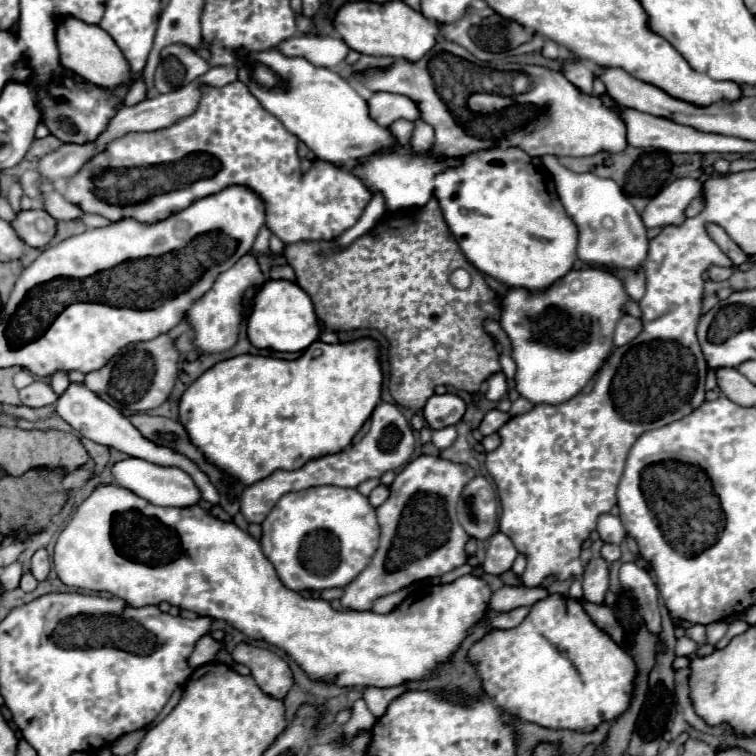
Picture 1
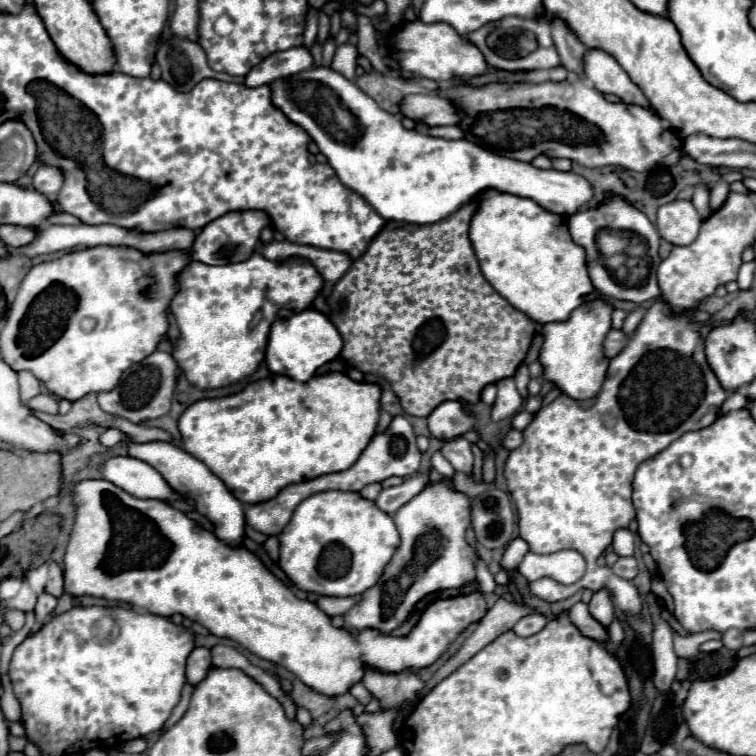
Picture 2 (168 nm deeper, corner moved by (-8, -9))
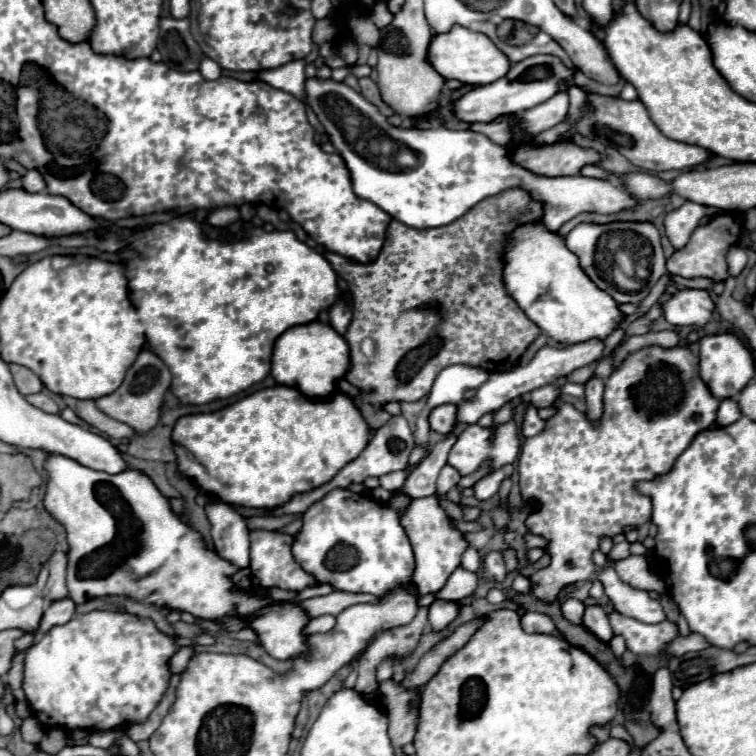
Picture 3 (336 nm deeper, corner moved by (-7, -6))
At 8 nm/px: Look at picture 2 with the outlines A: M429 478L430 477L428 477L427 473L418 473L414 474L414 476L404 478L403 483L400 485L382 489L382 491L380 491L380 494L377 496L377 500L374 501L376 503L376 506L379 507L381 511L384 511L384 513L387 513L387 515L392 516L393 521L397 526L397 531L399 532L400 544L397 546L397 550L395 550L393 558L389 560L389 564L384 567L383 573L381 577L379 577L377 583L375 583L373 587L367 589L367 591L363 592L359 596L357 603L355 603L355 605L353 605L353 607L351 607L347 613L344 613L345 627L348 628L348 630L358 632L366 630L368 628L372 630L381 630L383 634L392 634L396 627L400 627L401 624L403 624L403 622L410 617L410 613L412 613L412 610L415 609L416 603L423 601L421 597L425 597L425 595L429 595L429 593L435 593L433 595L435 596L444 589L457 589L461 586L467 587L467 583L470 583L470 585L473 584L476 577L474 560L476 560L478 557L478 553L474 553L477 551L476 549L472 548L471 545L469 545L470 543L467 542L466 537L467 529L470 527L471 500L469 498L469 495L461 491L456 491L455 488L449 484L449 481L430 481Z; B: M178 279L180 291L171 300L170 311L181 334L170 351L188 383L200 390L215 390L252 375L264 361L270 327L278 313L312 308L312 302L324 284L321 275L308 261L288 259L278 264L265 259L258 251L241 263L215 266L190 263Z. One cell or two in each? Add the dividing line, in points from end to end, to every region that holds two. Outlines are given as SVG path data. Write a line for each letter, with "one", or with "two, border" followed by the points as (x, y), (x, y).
A: two, border (430, 481), (410, 499), (391, 515)
B: one

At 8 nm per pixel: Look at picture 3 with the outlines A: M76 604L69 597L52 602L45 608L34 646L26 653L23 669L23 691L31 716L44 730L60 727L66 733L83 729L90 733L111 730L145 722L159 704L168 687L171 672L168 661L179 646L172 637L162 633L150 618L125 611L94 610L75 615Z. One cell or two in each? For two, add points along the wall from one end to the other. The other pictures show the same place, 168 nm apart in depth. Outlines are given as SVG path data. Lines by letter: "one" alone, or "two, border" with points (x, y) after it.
A: two, border (75, 615), (66, 623), (52, 626), (36, 640)

